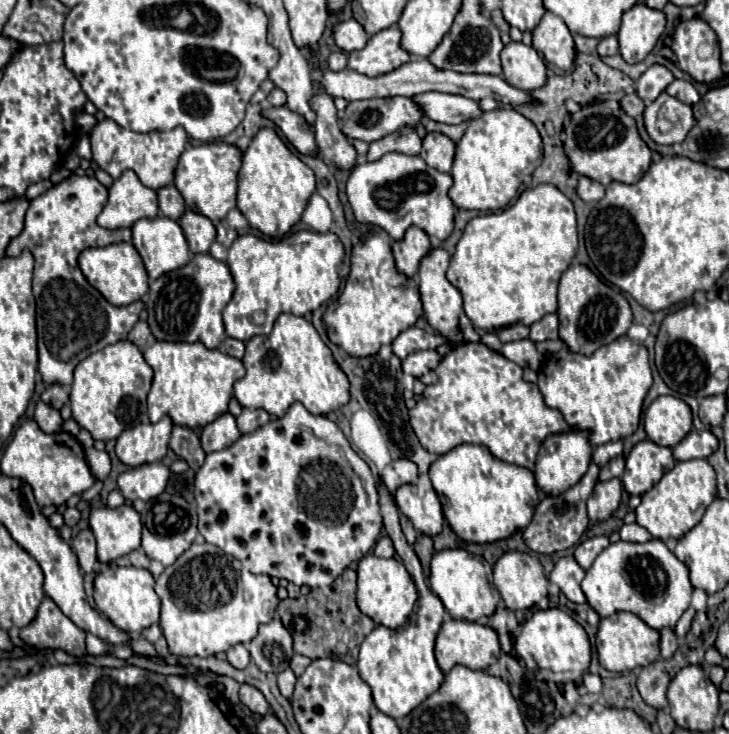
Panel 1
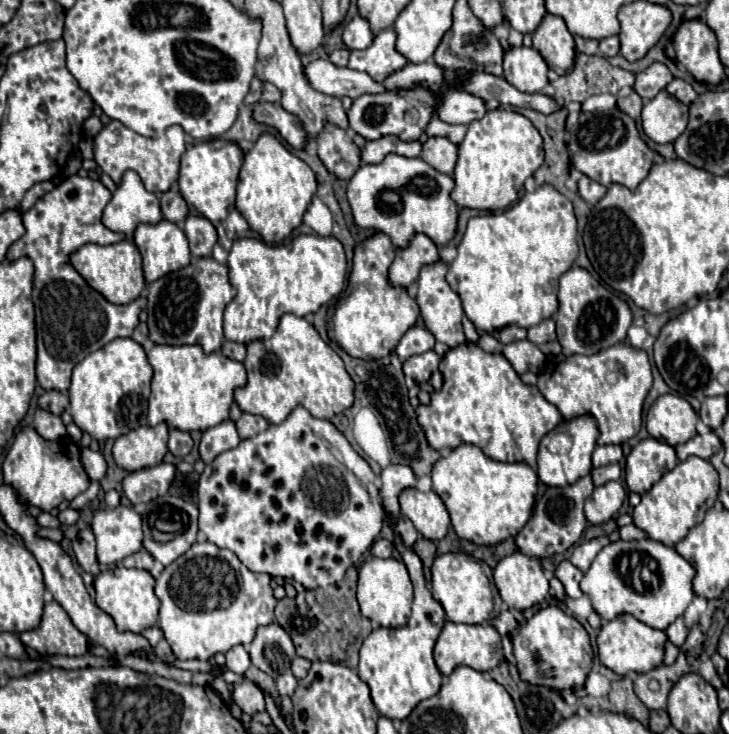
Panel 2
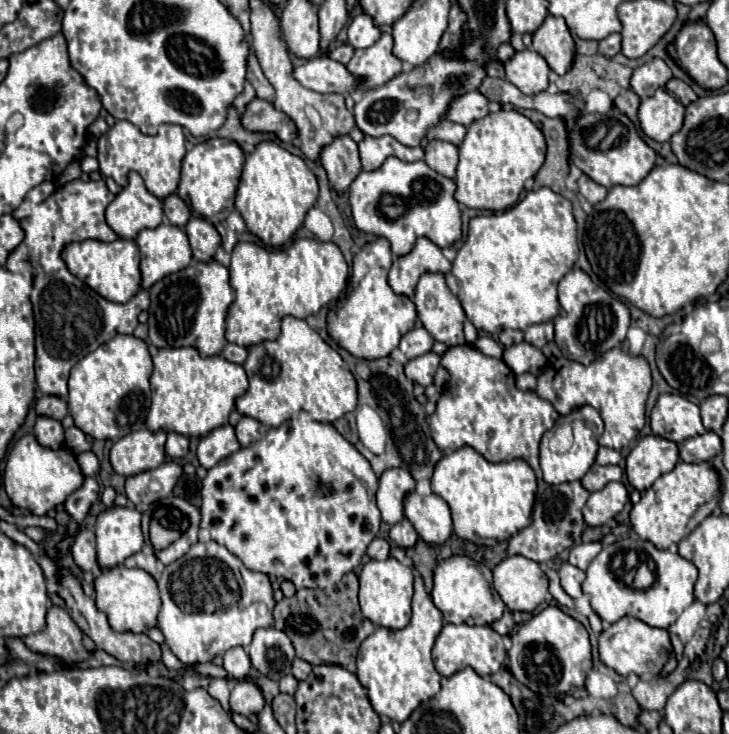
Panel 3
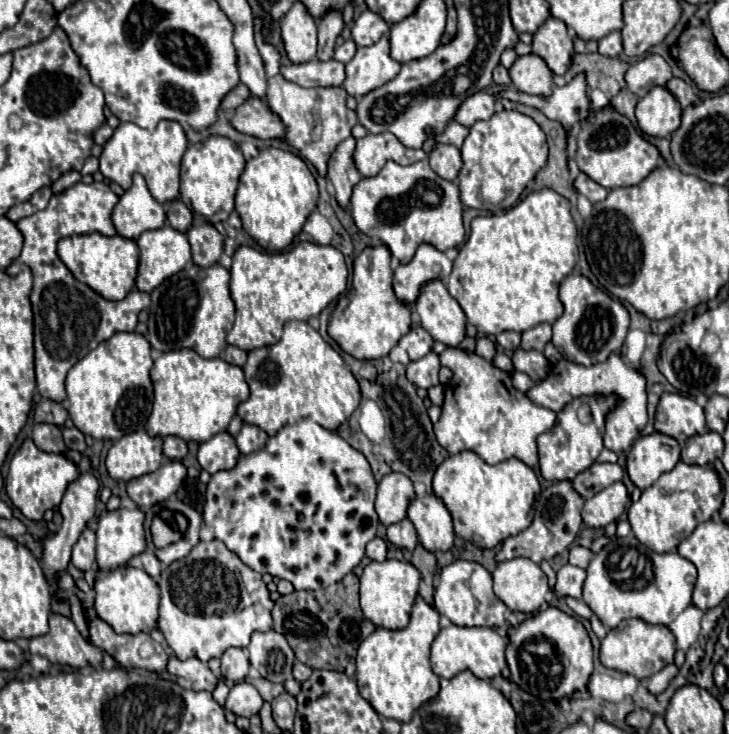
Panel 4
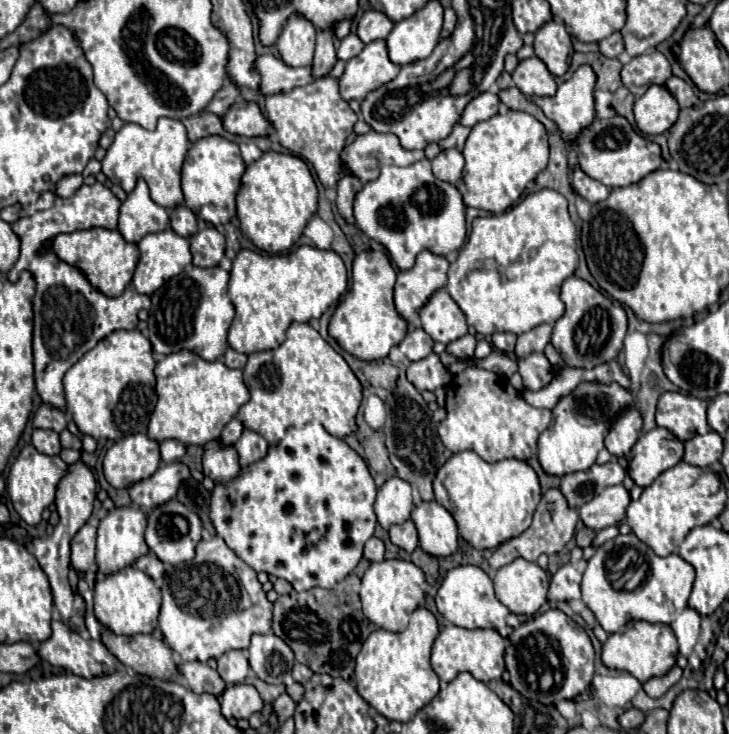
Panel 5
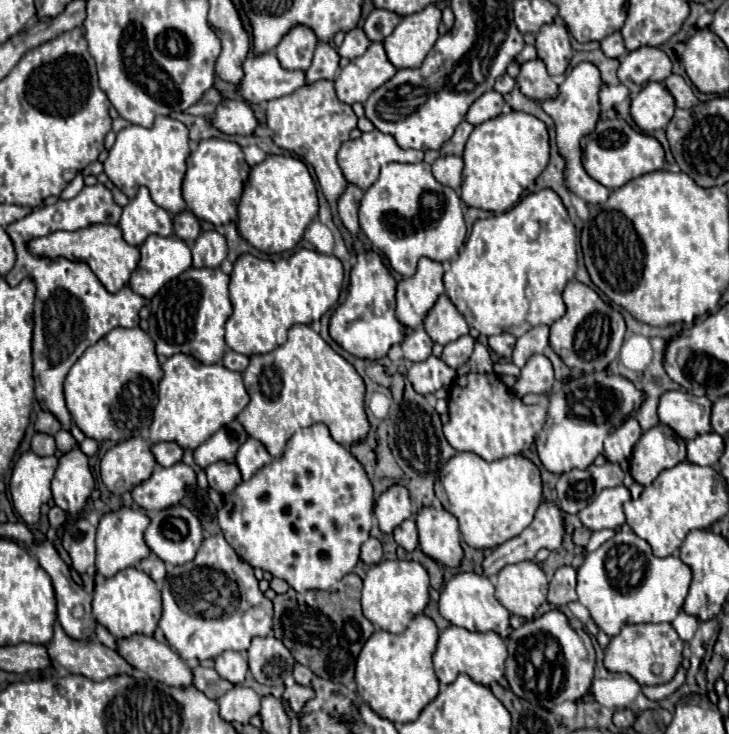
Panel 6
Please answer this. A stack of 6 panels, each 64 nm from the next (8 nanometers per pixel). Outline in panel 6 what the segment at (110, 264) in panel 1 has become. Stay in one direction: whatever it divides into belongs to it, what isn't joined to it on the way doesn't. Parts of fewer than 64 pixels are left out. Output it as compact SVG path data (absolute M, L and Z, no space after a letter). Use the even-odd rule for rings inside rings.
M92 224L88 228L74 230L74 232L54 232L50 236L32 240L28 244L28 250L34 252L34 254L40 254L40 256L46 256L46 258L62 256L62 258L68 258L68 260L88 264L90 270L94 272L94 276L102 282L102 286L108 292L120 292L128 284L130 274L134 272L134 268L140 260L138 248L124 242L120 228L110 226L110 224Z

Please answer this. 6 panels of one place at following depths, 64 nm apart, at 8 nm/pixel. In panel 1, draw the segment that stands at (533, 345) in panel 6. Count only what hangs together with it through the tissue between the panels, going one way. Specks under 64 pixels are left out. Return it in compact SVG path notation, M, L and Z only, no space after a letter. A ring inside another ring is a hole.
M546 314L540 322L530 326L530 340L540 342L540 340L554 340L558 338L558 316L556 314Z

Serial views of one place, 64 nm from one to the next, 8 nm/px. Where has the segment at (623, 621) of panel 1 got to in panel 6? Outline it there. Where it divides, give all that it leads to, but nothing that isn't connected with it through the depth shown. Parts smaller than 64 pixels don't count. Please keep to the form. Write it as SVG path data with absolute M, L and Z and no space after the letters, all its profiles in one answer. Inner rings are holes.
M626 624L622 632L610 638L604 650L604 666L610 672L626 672L640 686L644 684L664 684L668 682L682 662L682 640L678 638L672 624ZM652 664L660 664L662 672L656 676Z

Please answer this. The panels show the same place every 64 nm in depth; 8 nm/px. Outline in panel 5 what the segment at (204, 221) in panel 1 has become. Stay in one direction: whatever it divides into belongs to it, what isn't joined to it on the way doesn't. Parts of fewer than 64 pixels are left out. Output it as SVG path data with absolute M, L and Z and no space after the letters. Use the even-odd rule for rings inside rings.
M202 228L196 234L190 236L190 252L192 252L192 262L194 266L200 268L210 268L218 266L220 258L224 256L224 236L214 228Z

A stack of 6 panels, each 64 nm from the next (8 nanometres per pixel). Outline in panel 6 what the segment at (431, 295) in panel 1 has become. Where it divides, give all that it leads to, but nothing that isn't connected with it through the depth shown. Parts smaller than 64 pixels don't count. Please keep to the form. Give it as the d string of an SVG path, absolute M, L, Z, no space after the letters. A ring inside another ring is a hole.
M440 296L436 304L430 308L430 312L424 318L424 330L428 336L438 344L448 344L458 340L460 336L468 334L468 324L460 312L456 312L456 306L448 296Z

